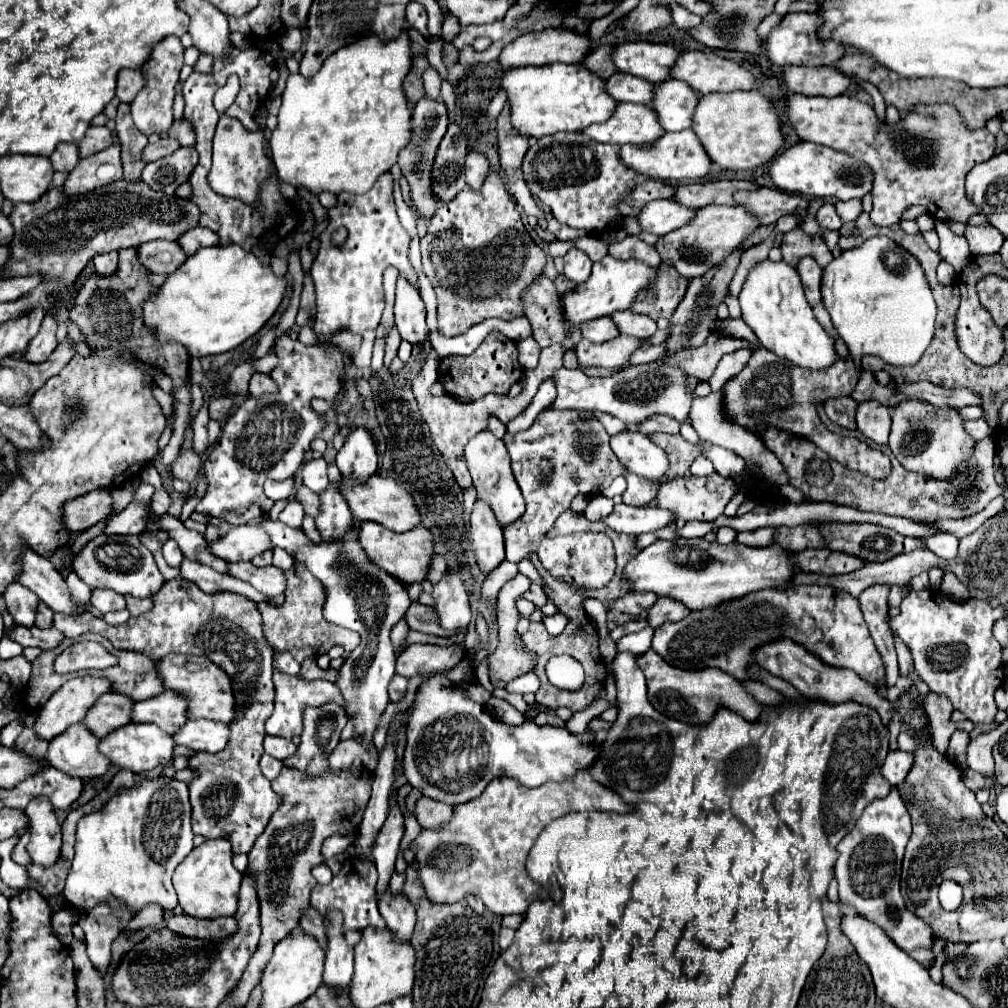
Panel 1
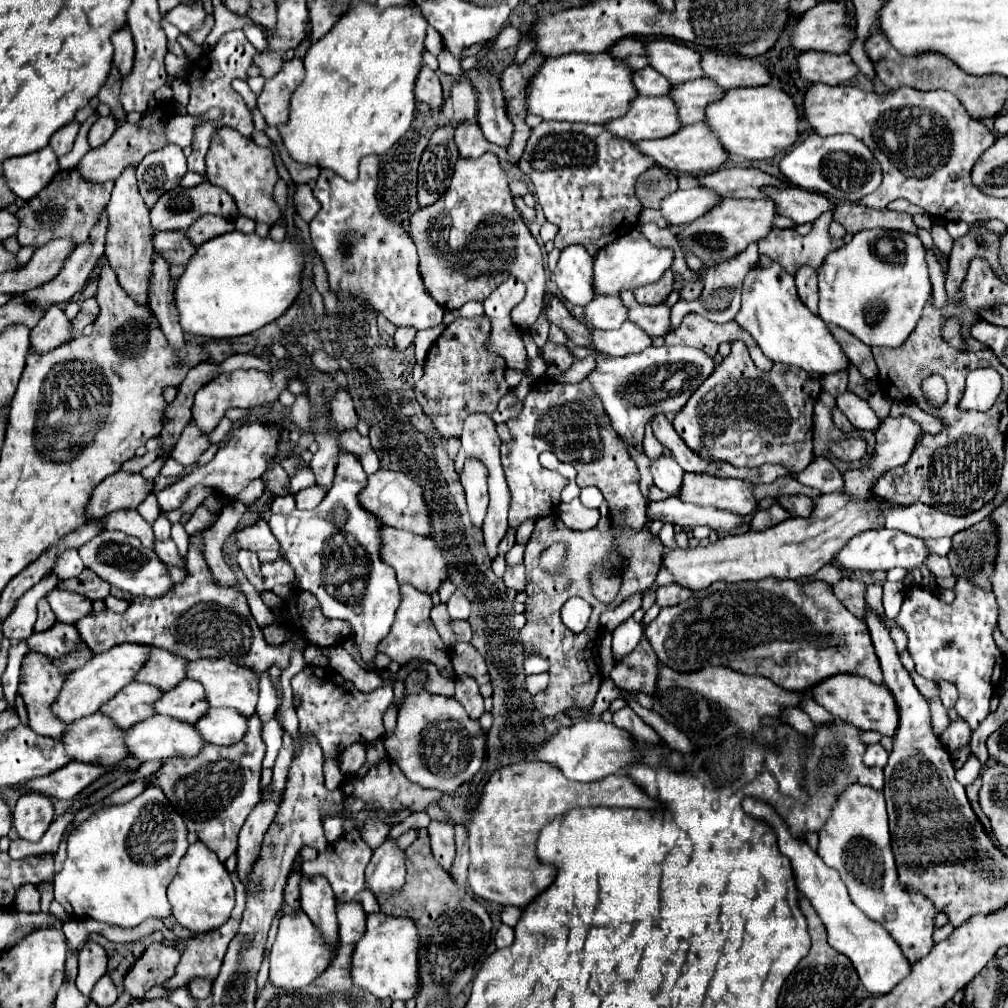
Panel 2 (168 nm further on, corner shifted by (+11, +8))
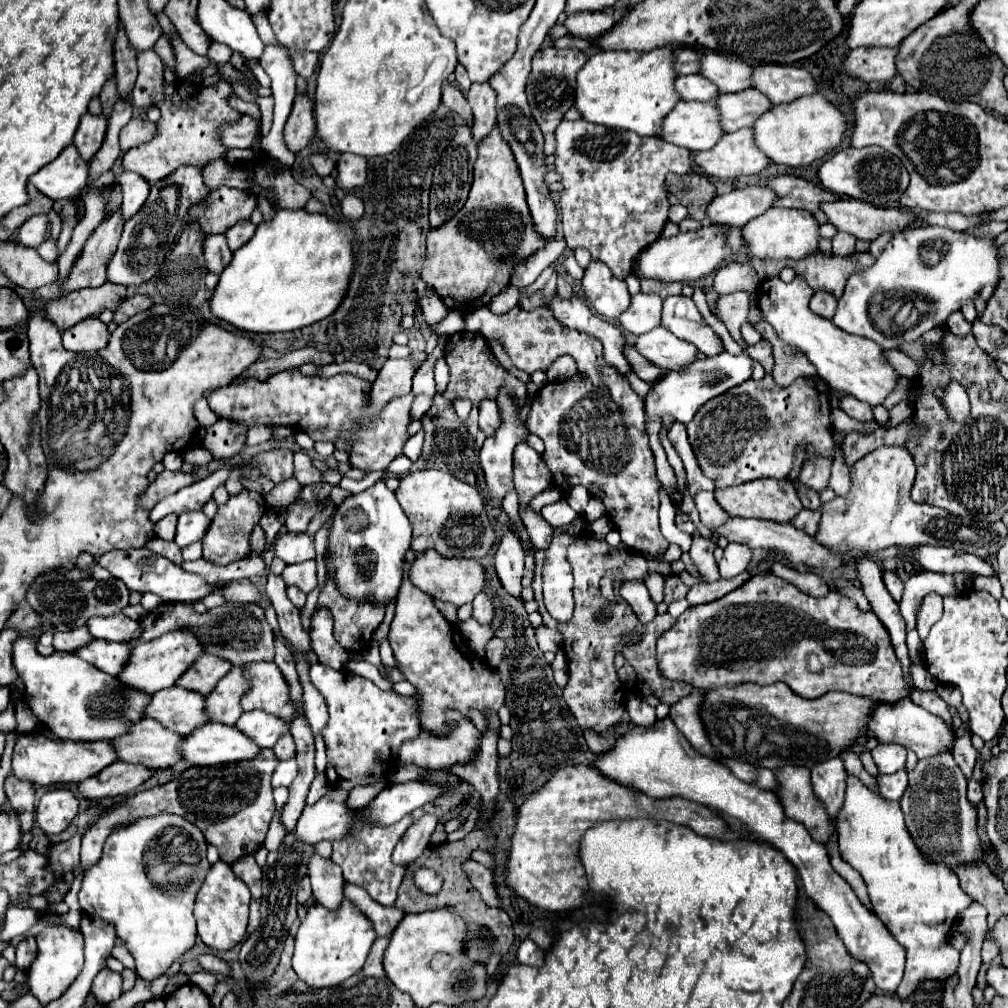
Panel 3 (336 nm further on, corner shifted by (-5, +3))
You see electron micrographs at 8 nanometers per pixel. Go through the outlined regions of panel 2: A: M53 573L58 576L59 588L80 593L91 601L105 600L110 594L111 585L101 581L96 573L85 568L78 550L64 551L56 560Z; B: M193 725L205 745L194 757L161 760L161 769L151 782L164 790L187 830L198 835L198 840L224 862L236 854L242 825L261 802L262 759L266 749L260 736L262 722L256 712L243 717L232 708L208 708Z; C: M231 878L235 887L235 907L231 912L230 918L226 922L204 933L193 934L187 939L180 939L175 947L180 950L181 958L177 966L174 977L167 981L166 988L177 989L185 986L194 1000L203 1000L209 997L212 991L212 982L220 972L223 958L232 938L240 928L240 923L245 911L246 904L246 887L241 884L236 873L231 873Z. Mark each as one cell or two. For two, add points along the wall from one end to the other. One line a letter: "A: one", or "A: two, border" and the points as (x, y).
A: two, border (84, 567), (76, 576), (59, 581)
B: two, border (247, 717), (244, 733), (236, 742), (221, 745), (211, 742), (205, 744)
C: two, border (212, 980), (204, 976), (194, 976), (185, 986)

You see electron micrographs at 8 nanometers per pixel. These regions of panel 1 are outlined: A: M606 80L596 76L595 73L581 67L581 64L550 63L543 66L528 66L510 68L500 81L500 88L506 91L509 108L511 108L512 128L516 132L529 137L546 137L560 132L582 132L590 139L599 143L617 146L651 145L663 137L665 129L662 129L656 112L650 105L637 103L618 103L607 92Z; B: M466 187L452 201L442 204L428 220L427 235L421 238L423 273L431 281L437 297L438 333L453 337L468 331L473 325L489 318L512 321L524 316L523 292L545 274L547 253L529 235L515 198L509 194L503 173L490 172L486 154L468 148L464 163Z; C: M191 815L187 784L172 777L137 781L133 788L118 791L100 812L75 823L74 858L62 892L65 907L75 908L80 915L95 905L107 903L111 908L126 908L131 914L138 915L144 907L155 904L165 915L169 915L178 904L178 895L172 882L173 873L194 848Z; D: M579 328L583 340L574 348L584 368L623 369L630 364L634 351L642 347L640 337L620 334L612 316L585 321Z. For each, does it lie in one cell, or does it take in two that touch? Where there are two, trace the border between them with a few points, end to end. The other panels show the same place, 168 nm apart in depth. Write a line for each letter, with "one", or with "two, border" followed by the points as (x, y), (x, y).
A: two, border (618, 103), (606, 120), (590, 124), (581, 131)
B: two, border (489, 171), (477, 189), (466, 186)
C: one
D: two, border (619, 334), (608, 340), (598, 342), (583, 338)

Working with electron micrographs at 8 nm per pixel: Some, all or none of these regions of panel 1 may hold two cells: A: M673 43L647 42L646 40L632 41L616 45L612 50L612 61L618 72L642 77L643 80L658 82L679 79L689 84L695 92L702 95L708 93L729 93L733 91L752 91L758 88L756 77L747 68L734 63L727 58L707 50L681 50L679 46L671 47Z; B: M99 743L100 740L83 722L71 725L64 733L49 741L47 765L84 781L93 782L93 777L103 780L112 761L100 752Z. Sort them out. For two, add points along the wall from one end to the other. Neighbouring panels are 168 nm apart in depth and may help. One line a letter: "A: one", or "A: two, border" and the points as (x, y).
A: two, border (682, 50), (670, 69), (671, 77)
B: one

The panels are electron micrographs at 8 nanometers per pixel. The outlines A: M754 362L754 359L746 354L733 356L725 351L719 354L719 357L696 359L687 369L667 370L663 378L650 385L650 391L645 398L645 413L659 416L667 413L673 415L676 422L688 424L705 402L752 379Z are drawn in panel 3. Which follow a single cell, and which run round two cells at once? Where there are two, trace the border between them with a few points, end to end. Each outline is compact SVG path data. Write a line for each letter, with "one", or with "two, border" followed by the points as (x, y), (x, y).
A: one

